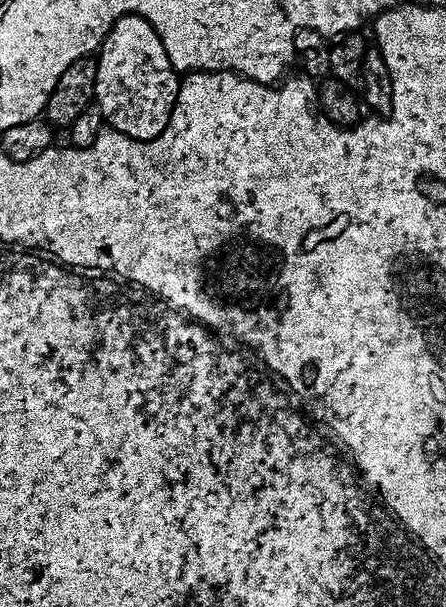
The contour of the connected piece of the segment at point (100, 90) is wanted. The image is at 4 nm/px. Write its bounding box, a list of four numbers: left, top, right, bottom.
[94,16,180,140]

